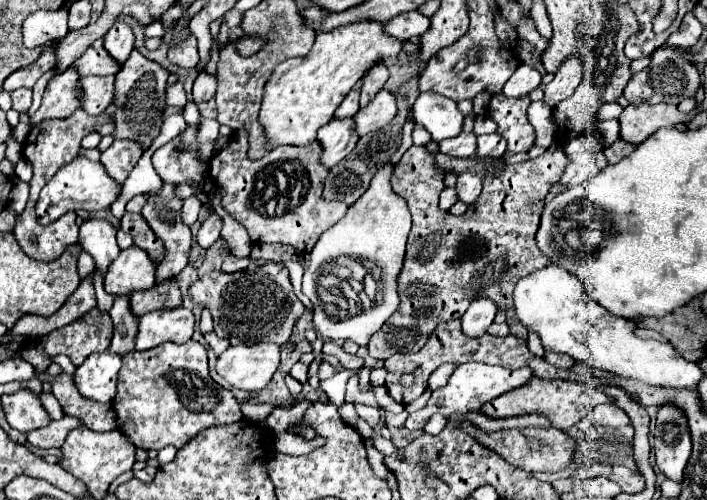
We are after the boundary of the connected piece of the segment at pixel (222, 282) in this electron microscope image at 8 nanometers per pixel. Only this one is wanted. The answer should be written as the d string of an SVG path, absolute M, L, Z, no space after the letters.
M276 263L264 267L248 267L238 273L212 271L190 285L188 295L194 303L210 309L214 317L214 331L218 337L226 337L232 345L238 343L262 343L270 341L284 345L290 337L292 325L304 311L302 301L292 293L288 269Z

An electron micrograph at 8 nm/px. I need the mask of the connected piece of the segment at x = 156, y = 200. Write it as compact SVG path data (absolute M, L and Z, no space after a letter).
M166 183L160 193L148 193L148 203L144 205L142 215L144 215L144 219L150 225L152 211L180 211L180 205L182 205L182 201L176 199L174 185Z

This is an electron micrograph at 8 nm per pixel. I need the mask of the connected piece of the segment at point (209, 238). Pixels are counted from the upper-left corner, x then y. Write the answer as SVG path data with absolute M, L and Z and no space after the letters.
M212 213L212 215L208 215L208 219L202 223L196 241L200 243L200 247L208 249L208 247L220 237L220 231L222 231L222 217L220 217L218 213Z

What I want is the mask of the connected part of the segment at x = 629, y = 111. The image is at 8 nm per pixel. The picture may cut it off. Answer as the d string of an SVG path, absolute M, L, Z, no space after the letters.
M642 101L636 105L628 105L618 119L620 137L624 141L642 143L660 127L674 127L678 123L684 123L686 117L688 117L686 113L678 111L678 107L670 105L670 103L650 105L646 101Z

